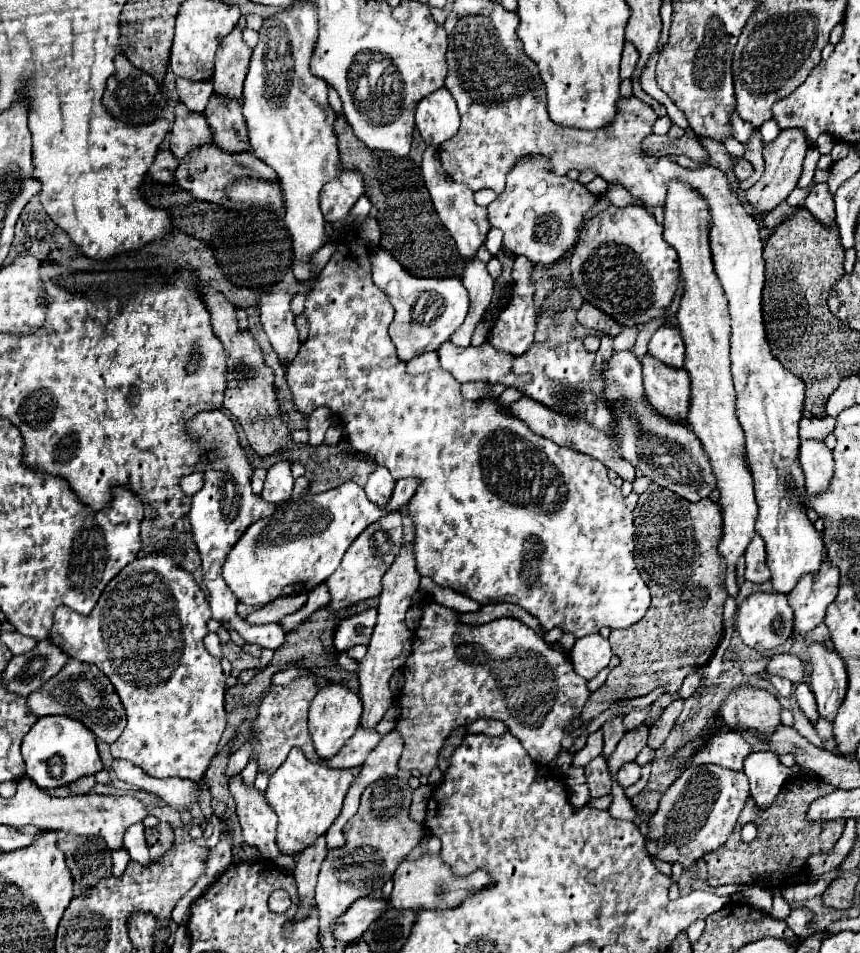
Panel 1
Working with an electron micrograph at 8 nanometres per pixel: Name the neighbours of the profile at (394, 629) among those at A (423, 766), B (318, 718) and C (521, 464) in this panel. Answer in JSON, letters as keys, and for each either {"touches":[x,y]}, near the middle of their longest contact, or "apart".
{"A":{"touches":[408,656]},"B":{"touches":[362,706]},"C":{"touches":[414,560]}}

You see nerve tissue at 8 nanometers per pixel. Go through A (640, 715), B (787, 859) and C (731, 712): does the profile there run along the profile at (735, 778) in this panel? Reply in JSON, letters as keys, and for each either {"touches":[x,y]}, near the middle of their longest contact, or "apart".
{"A":"apart","B":{"touches":[731,831]},"C":"apart"}

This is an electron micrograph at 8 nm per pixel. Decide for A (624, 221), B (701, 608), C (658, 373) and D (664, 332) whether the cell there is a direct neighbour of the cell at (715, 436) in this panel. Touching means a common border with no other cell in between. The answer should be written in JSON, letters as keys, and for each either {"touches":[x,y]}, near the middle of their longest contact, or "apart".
{"A":{"touches":[674,251]},"B":{"touches":[719,551]},"C":{"touches":[690,392]},"D":{"touches":[682,343]}}

